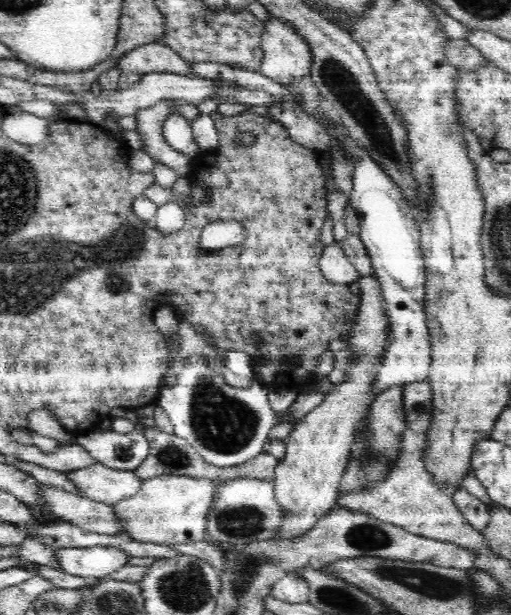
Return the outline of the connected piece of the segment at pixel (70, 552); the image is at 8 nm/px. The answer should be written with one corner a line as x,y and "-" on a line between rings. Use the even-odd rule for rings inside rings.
68,547
55,551
61,569
69,575
98,579
127,565
129,554
115,547

